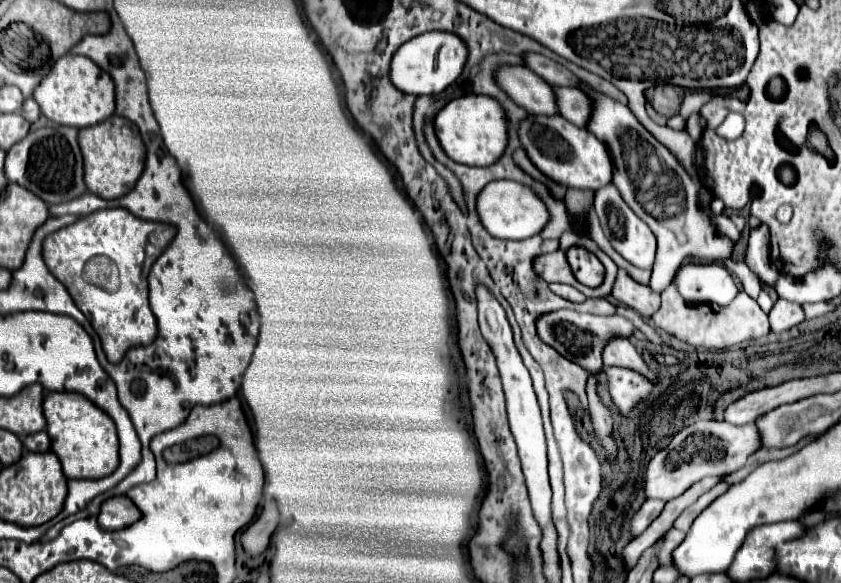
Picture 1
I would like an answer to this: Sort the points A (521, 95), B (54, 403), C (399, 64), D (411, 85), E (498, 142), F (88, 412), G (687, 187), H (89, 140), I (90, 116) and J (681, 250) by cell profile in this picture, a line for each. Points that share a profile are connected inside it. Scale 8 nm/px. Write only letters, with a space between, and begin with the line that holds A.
A
B F
C D
E
G J
H
I

